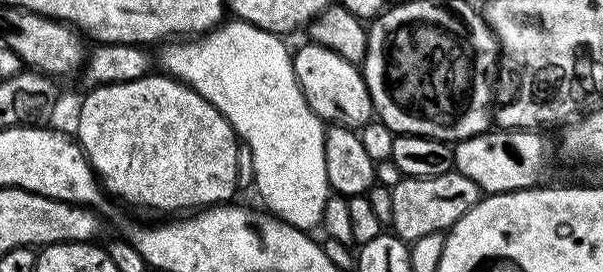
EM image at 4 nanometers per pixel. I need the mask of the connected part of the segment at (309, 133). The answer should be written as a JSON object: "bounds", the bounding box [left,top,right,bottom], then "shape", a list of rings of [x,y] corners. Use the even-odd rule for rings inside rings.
{"bounds":[157,20,329,231],"shape":[[[227,20],[206,34],[175,40],[164,45],[157,62],[172,78],[192,86],[213,104],[235,129],[235,136],[251,153],[251,170],[255,173],[255,190],[263,197],[268,211],[298,230],[314,231],[322,223],[323,209],[329,197],[325,176],[325,123],[309,108],[295,75],[292,51],[282,37],[270,34],[248,22]]]}

